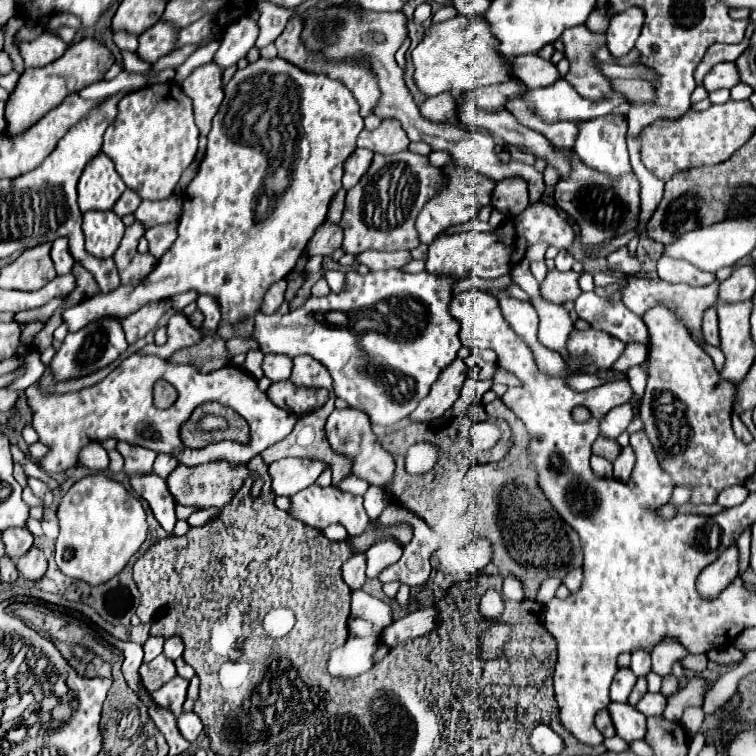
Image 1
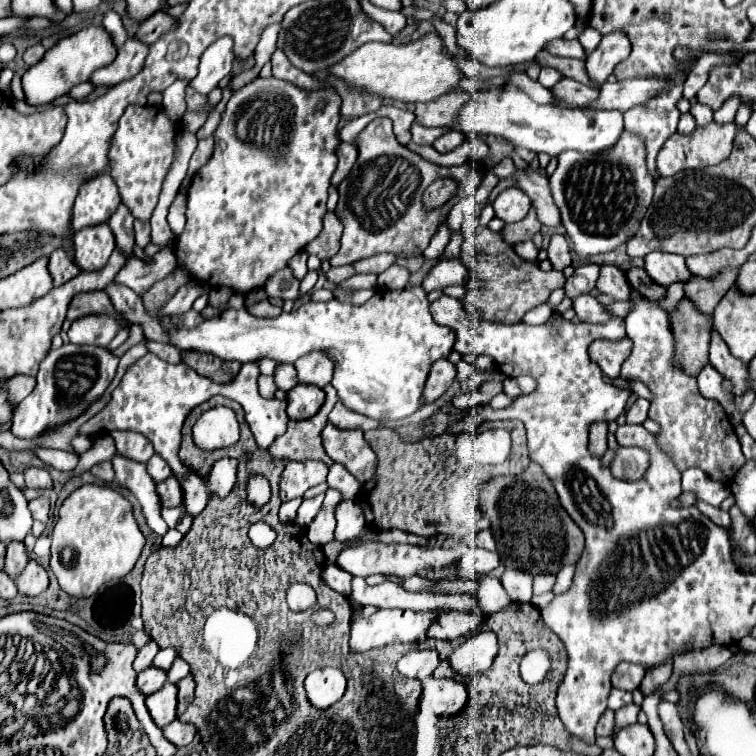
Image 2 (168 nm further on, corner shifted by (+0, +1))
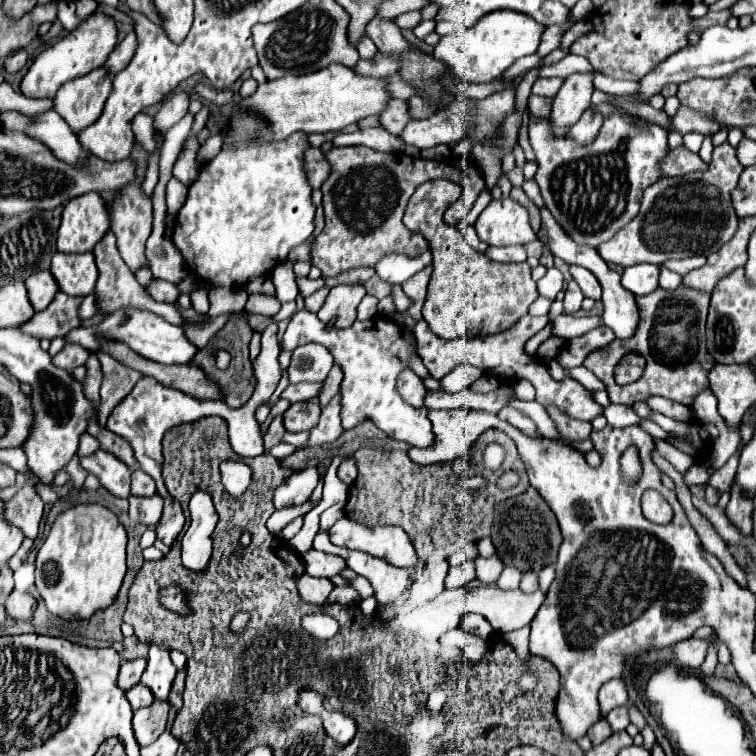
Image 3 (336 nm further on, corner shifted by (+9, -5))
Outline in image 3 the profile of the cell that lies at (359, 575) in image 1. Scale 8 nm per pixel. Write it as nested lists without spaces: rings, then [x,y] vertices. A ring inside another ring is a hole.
[[[301,575],[297,579],[297,589],[299,595],[303,597],[303,601],[307,603],[315,603],[315,605],[323,605],[329,597],[329,593],[333,591],[333,583],[329,579],[315,579],[311,575]]]

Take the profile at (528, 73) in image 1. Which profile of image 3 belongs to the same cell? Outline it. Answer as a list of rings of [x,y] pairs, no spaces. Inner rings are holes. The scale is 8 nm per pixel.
[[[555,77],[553,79],[537,79],[533,83],[531,93],[533,95],[543,95],[543,97],[555,97],[559,87],[561,87],[561,83],[563,83],[563,79],[555,79]]]

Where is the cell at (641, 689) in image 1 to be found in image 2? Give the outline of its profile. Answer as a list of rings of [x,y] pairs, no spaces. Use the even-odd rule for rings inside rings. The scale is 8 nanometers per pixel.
[[[630,703],[630,705],[622,707],[622,709],[618,709],[618,711],[616,711],[616,725],[614,725],[614,733],[618,733],[618,731],[620,731],[620,729],[624,729],[624,727],[634,725],[634,723],[636,723],[636,717],[638,717],[638,711],[640,711],[640,707],[636,707],[634,703]]]

